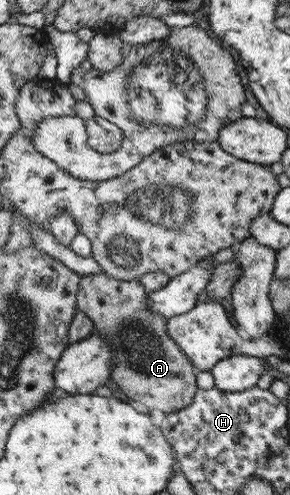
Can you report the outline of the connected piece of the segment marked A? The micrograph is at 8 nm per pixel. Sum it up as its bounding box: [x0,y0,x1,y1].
[76,271,195,414]

